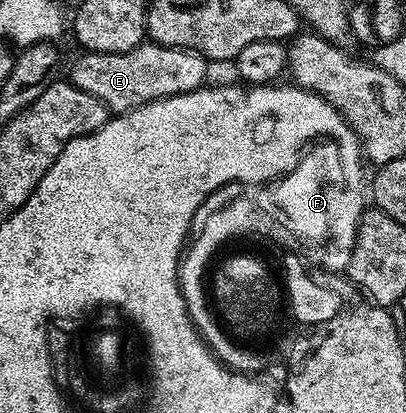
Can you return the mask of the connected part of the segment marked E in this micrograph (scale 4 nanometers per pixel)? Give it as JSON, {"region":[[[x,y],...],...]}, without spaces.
{"region":[[[144,41],[124,53],[86,51],[71,65],[68,79],[75,87],[84,89],[84,93],[92,93],[92,97],[104,101],[104,105],[110,108],[111,112],[121,113],[157,99],[197,91],[207,82],[207,62],[208,60],[197,51]]]}

